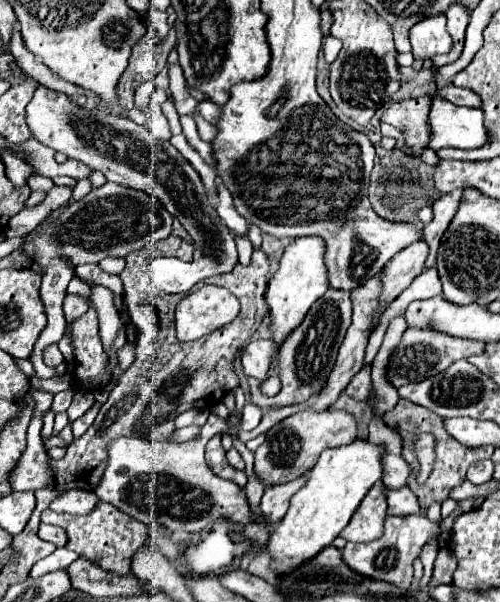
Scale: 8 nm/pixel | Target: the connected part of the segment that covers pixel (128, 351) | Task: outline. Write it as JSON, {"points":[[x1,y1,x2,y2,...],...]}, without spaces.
{"points":[[126,340,125,345,117,352,117,357,122,357,121,369,126,371,135,360,135,346]]}

